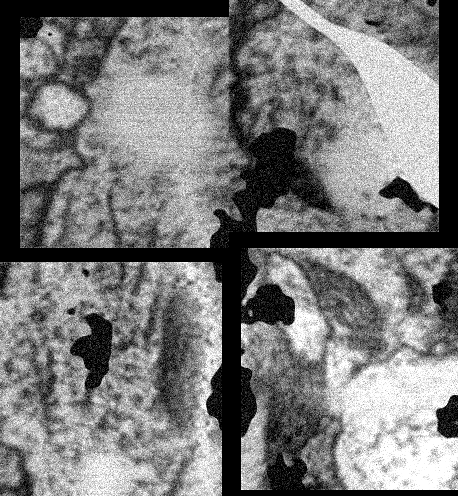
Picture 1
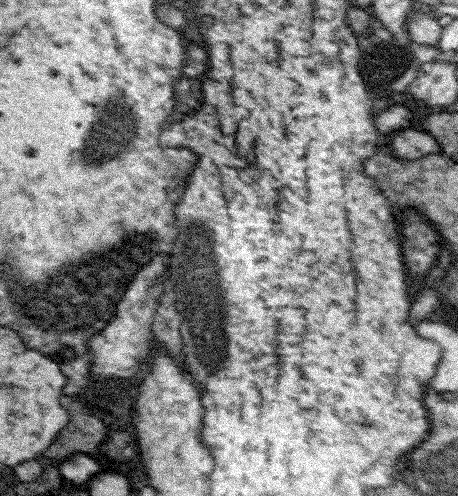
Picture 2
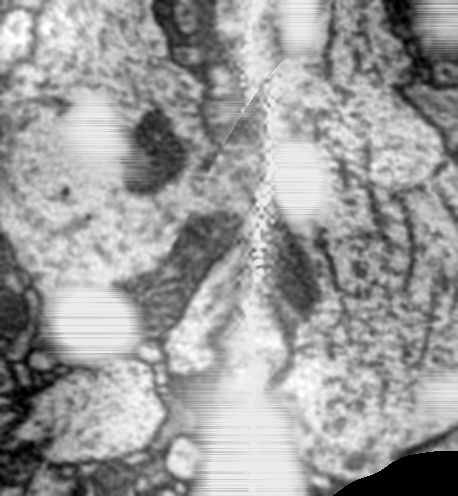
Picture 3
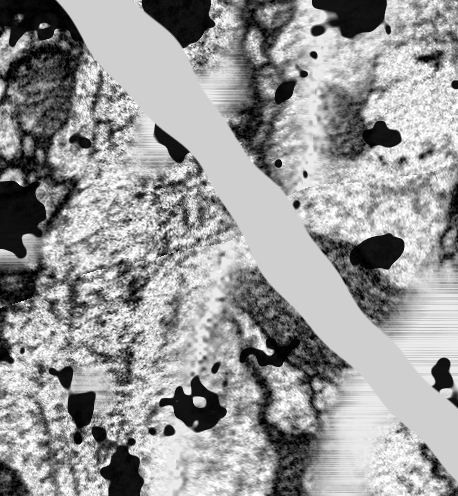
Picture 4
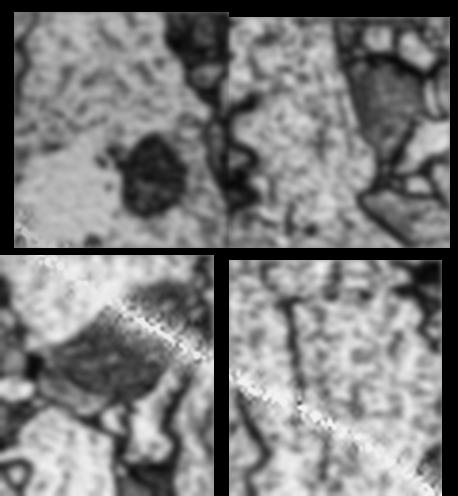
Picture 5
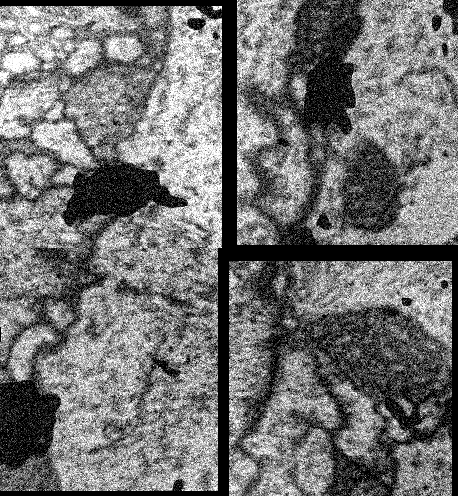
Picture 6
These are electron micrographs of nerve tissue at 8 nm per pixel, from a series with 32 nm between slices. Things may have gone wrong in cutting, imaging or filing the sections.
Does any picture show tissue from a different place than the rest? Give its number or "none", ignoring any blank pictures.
none

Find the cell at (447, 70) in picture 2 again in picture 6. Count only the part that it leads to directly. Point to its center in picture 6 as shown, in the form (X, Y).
(59, 136)

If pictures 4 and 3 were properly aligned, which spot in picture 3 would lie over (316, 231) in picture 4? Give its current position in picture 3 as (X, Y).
(149, 265)

